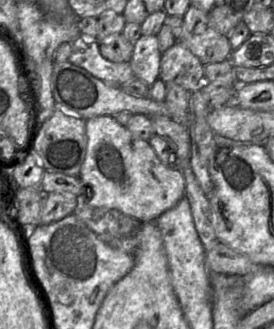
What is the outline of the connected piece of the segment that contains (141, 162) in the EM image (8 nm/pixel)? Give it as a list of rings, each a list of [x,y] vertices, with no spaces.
[[[113,116],[86,120],[86,133],[86,157],[78,177],[86,186],[81,205],[116,209],[139,222],[151,222],[185,197],[186,181],[182,171],[164,164],[148,141],[134,136]]]

